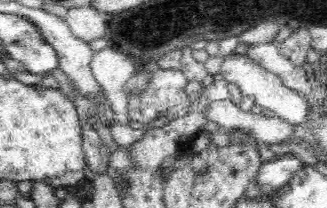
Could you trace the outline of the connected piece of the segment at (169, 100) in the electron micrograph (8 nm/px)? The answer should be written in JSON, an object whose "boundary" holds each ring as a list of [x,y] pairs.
{"boundary":[[[157,70],[144,97],[128,100],[128,115],[135,122],[149,123],[177,103],[188,100],[191,83],[181,70]]]}

